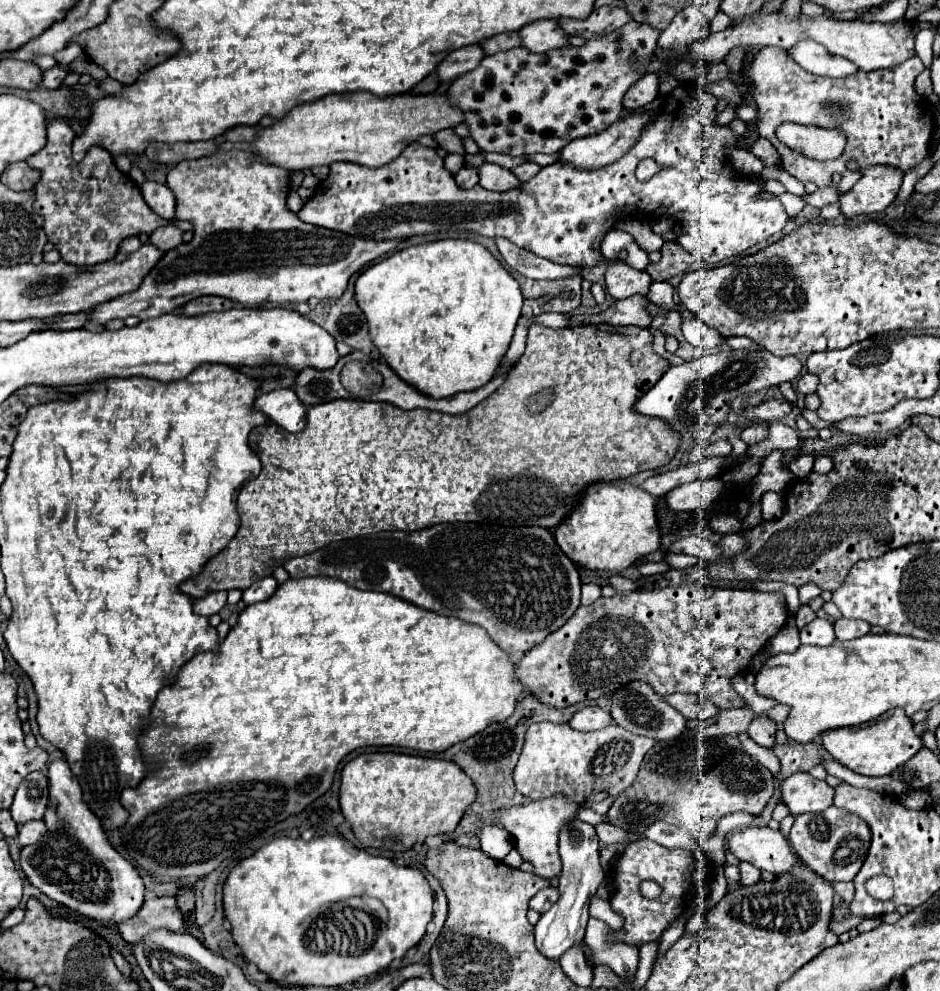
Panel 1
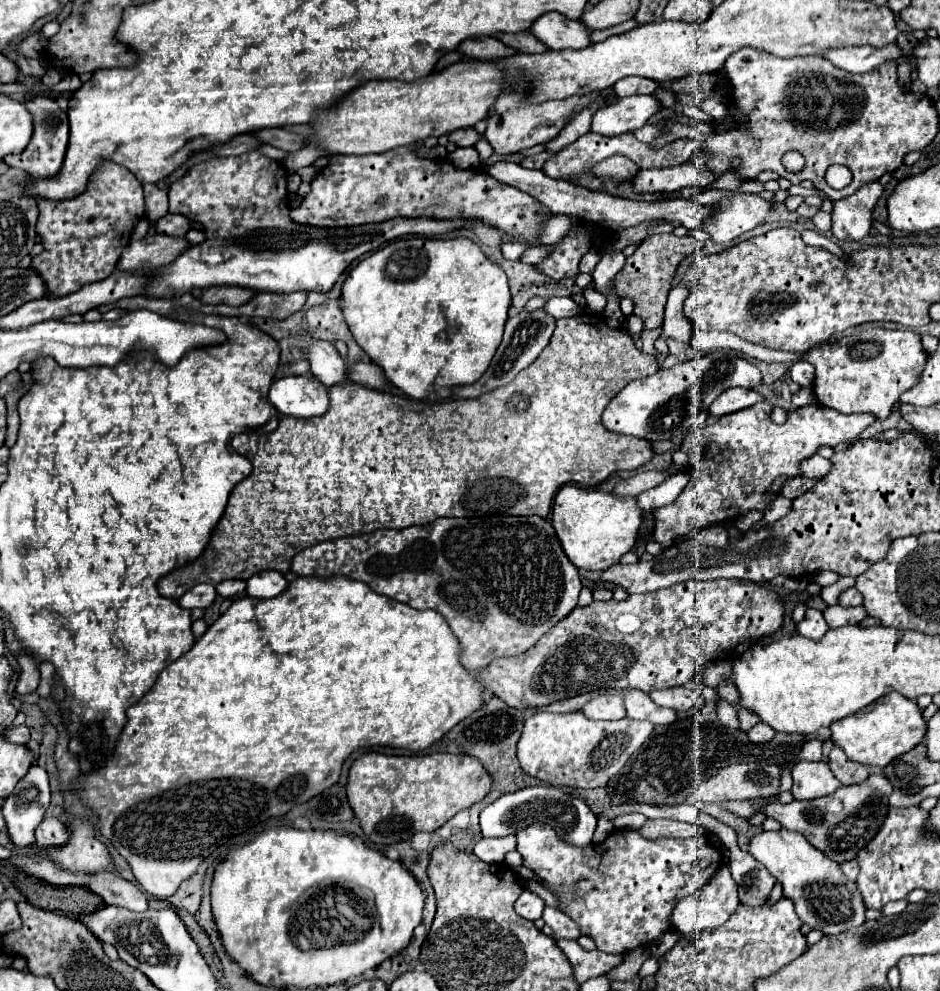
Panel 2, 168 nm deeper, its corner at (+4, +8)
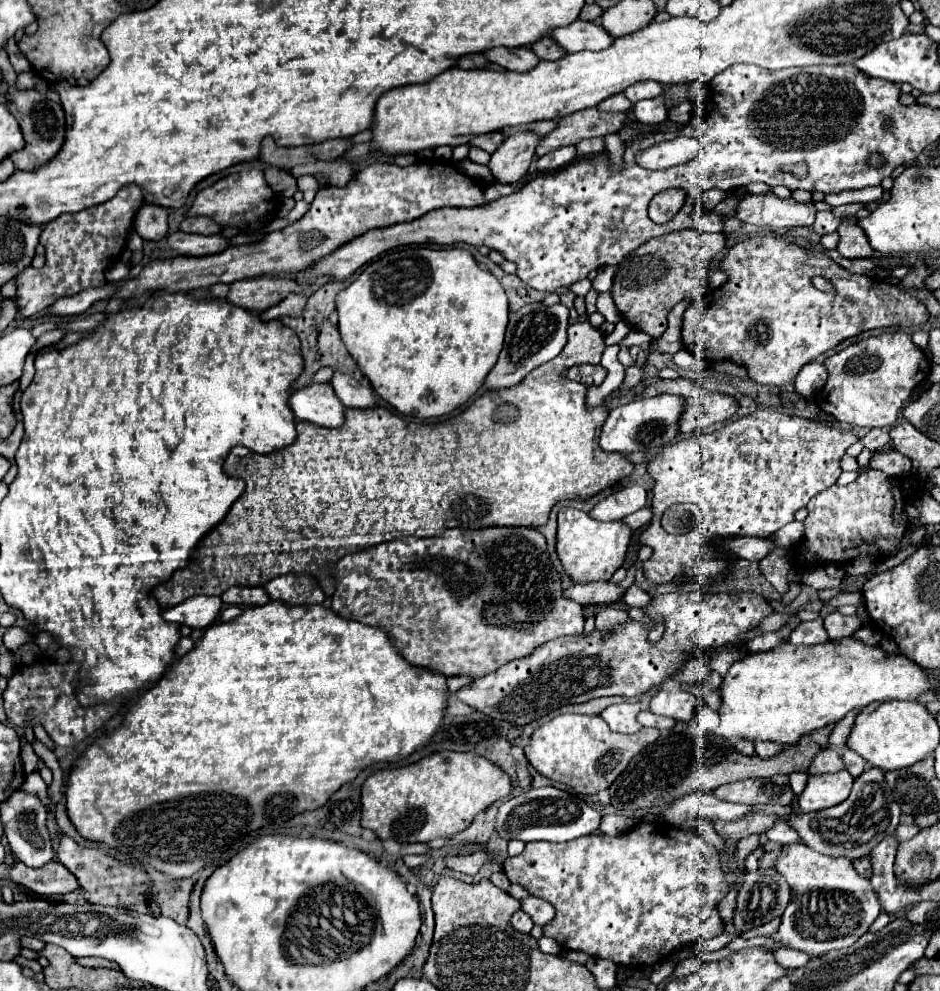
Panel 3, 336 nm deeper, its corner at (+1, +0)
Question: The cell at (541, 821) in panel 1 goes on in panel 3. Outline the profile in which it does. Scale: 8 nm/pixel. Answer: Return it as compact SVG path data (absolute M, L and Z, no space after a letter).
M640 823L634 829L630 829L626 835L620 837L610 837L610 835L586 835L580 837L576 841L568 841L568 843L548 843L548 841L534 841L534 843L526 843L526 849L516 855L516 857L508 857L502 863L502 871L508 875L508 879L512 883L520 883L524 885L532 895L546 899L548 903L554 905L556 909L556 917L552 923L548 923L544 927L544 935L556 939L564 949L578 949L584 951L590 957L600 957L600 959L610 959L616 965L626 965L626 967L640 967L640 965L652 965L662 961L674 947L678 945L692 945L692 943L700 943L706 939L712 939L716 935L722 933L722 919L718 915L718 901L728 893L728 883L726 877L720 871L720 861L718 861L718 853L696 833L692 831L682 831L676 829L668 823Z

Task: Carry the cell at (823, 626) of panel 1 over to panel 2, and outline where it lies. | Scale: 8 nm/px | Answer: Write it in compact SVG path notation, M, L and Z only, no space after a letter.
M807 609L805 619L801 623L797 623L797 631L809 639L821 639L827 633L827 629L829 627L823 619L823 613L817 609Z

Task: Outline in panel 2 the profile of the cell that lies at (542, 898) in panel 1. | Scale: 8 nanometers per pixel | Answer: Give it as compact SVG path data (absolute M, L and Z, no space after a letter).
M523 891L519 895L519 899L515 901L515 911L517 915L521 915L523 919L529 919L529 921L535 921L535 919L541 919L541 913L543 913L543 899L531 891Z

